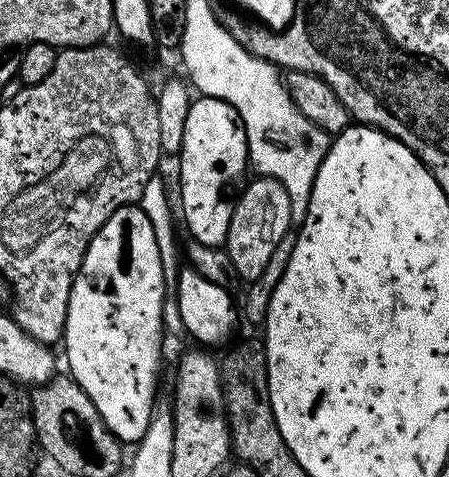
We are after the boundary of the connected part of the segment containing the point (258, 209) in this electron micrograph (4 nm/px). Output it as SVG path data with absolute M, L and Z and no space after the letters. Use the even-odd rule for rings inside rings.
M261 176L253 177L253 179L253 182L241 192L240 199L238 197L235 199L226 243L230 260L233 261L234 268L237 269L238 279L248 284L258 280L262 276L262 272L266 271L266 264L269 263L270 256L274 253L274 248L278 247L278 242L290 230L292 214L294 215L294 207L290 204L290 196L281 182L277 181L276 178Z

